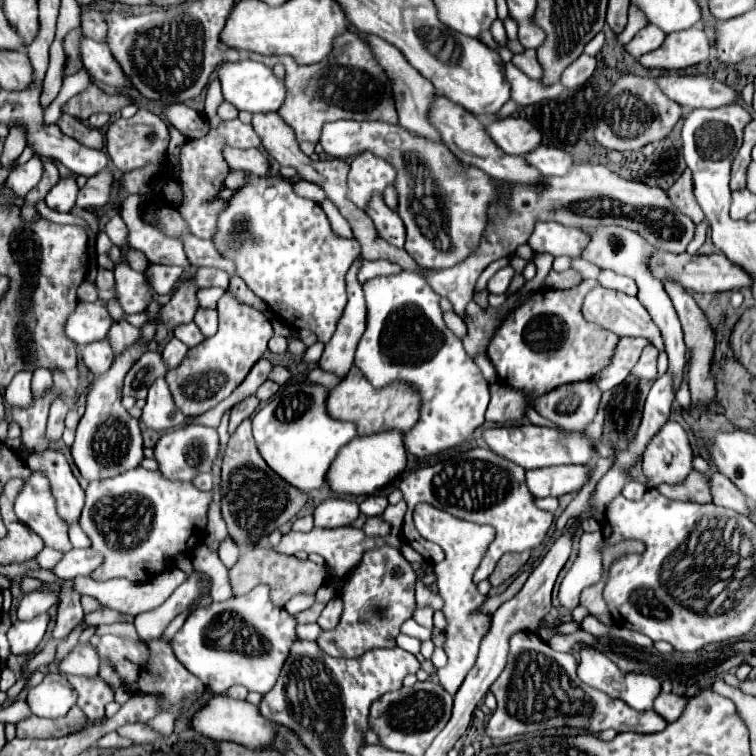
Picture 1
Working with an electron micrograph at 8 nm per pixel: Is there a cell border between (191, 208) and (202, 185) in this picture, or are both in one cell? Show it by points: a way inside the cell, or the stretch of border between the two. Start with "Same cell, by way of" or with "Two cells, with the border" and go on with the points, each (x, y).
Same cell, by way of (197, 197)

